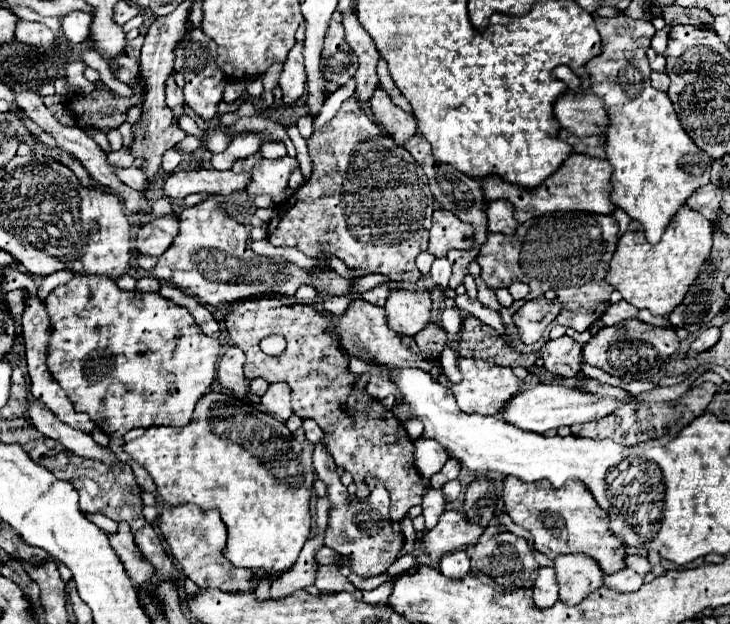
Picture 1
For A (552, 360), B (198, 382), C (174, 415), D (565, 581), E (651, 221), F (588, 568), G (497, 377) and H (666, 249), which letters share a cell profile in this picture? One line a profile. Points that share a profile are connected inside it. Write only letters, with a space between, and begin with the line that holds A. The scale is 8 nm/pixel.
A
B C
D F
E
G
H

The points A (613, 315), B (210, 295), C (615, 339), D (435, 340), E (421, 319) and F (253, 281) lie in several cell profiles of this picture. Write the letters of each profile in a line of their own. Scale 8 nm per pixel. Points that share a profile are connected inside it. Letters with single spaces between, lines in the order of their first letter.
A
B F
C
D
E

